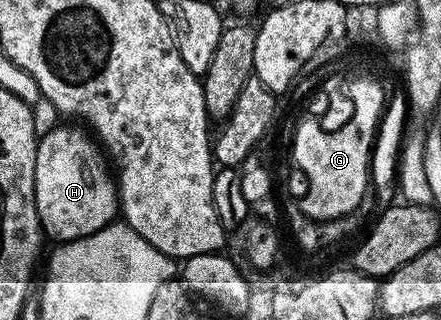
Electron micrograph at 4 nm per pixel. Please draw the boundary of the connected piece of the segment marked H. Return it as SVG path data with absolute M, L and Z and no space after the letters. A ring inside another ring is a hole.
M56 126L36 145L36 208L40 229L57 244L98 233L117 218L120 197L113 172L97 140L83 126Z

